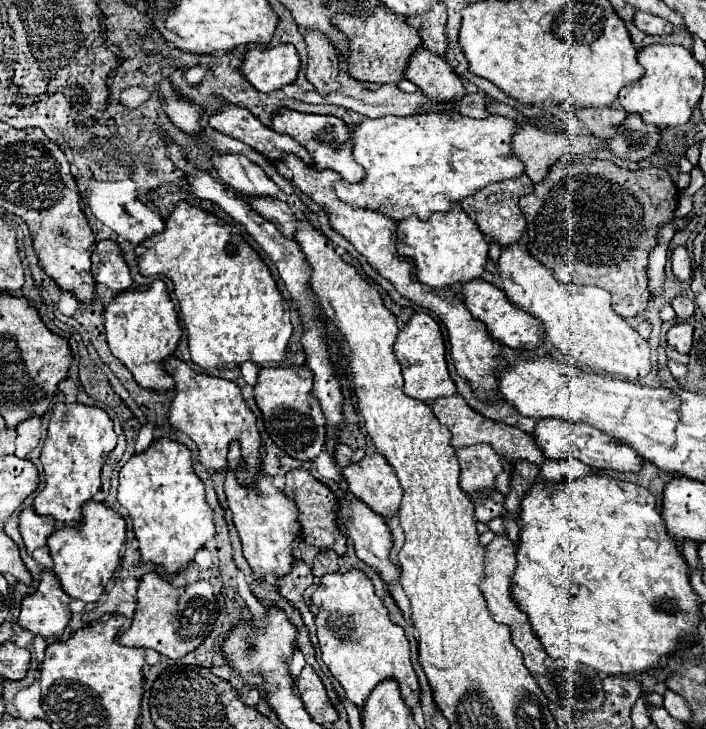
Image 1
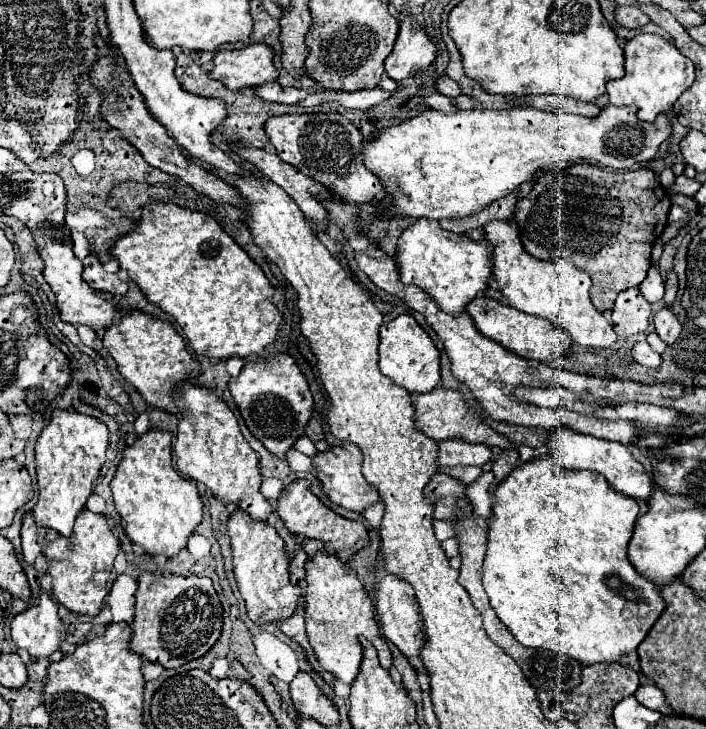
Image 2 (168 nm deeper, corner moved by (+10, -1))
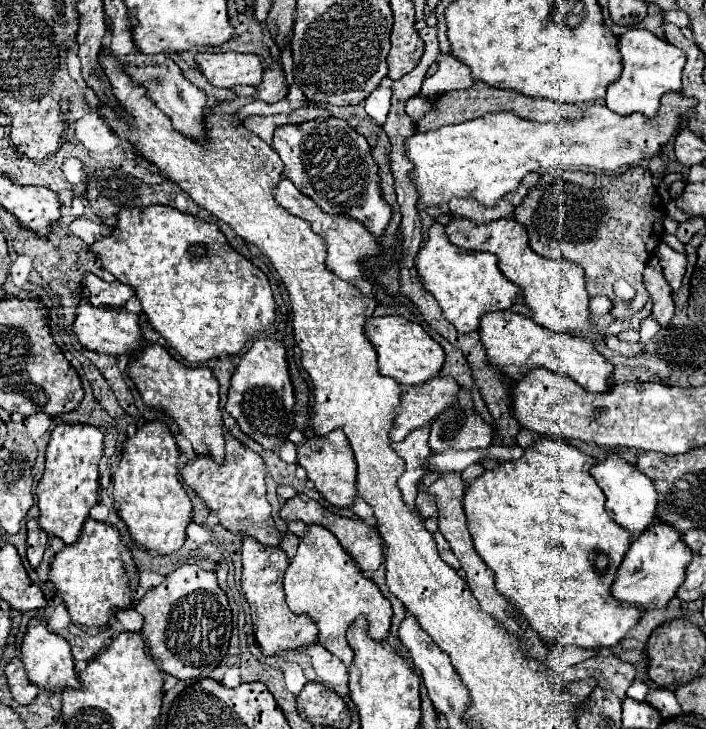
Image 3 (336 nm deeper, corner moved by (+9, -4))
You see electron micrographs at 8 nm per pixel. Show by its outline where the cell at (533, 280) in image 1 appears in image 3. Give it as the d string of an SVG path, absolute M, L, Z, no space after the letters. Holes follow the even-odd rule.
M451 218L451 222L445 226L445 234L459 248L495 254L499 270L505 274L509 282L521 288L523 302L531 310L531 320L539 326L557 332L567 332L573 336L585 336L597 330L597 326L593 326L591 322L589 294L585 290L583 268L569 260L549 260L535 254L529 248L525 228L515 218L501 218L497 222L481 226L475 226L469 220Z

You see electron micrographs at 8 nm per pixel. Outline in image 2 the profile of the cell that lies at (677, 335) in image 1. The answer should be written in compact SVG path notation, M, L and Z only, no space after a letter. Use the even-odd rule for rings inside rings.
M662 307L662 309L658 309L656 313L654 313L654 317L652 317L652 323L654 323L654 327L656 327L656 333L660 335L660 339L664 341L664 343L674 343L674 339L680 335L680 331L682 331L682 325L680 325L680 321L674 317L674 313L670 311L670 307Z

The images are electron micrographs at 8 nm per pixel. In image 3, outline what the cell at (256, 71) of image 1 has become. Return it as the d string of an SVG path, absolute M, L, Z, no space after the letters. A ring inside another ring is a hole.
M205 52L197 54L195 60L207 82L219 88L233 88L237 84L259 86L265 72L263 58L257 54Z

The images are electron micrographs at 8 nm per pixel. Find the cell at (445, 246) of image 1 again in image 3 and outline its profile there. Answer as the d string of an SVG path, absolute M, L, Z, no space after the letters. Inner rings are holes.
M433 222L429 238L415 256L419 282L439 302L443 316L459 330L471 332L479 328L479 320L487 312L511 308L519 288L513 286L499 270L497 258L491 252L467 252L449 242L443 234L443 224Z

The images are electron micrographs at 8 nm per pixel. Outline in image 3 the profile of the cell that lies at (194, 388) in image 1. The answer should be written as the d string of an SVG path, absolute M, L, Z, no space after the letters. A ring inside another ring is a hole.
M225 430L223 464L213 462L211 456L197 454L193 460L187 460L181 476L183 482L193 488L211 510L217 512L219 522L227 530L253 536L267 546L279 546L281 534L275 528L275 522L271 518L271 504L265 498L265 464L261 456L257 456L255 452L247 452L247 448L229 430Z

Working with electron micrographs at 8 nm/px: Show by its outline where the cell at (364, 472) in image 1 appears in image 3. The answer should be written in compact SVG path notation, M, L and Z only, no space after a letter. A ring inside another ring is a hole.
M333 430L329 436L309 438L297 448L297 464L307 470L309 480L319 494L337 508L351 508L357 498L357 466L353 450L341 430Z

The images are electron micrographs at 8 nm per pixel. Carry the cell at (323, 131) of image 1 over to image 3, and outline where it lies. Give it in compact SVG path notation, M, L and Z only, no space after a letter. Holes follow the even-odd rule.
M329 116L321 122L307 122L307 132L299 126L285 124L275 128L273 148L285 164L283 176L289 176L305 196L319 204L321 210L329 214L347 214L359 220L371 234L383 234L391 220L391 208L381 196L377 164L371 158L369 144L347 124L347 120Z

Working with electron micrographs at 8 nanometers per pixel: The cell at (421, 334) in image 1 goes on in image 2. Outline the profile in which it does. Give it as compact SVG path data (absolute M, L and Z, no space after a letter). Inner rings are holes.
M400 315L380 327L380 371L412 395L428 393L440 385L440 353L412 315Z

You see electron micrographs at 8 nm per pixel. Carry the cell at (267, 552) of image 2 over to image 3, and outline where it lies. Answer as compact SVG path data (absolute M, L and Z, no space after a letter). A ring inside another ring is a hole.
M243 536L243 574L241 588L251 606L251 620L255 626L255 638L263 654L271 656L287 648L303 648L317 642L317 626L309 616L289 612L283 594L283 572L287 568L287 556L279 546L265 546L251 536Z

